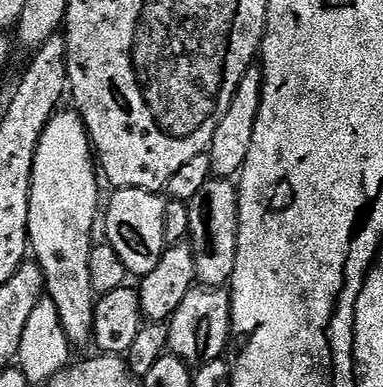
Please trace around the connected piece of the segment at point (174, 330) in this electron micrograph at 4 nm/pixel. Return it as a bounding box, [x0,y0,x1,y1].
[167,287,232,367]

